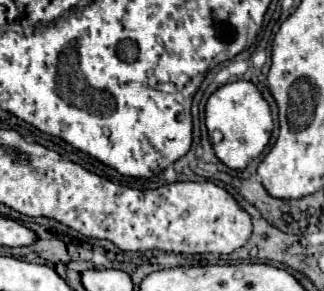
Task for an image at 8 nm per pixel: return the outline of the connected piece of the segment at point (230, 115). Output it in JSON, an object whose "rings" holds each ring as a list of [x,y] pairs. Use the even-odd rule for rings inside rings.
{"rings":[[[236,80],[220,86],[206,102],[206,128],[216,156],[230,168],[244,168],[248,160],[256,158],[270,142],[274,128],[268,102],[256,84]]]}

